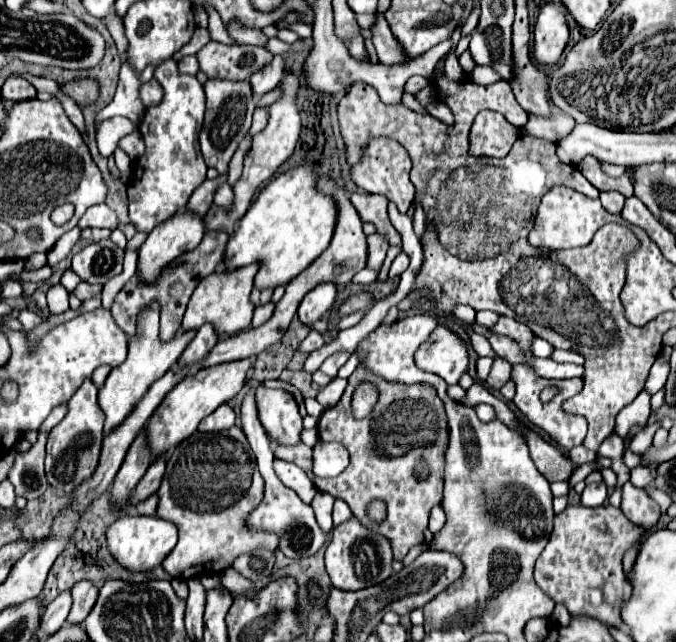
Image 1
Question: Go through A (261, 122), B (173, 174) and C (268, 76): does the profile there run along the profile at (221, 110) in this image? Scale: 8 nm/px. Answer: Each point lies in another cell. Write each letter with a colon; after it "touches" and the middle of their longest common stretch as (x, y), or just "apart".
A: touches (251, 120)
B: touches (200, 150)
C: touches (252, 90)

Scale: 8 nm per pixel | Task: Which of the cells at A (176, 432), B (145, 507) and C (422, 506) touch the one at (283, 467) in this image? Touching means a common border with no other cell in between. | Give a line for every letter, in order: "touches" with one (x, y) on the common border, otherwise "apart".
A: apart
B: apart
C: touches (313, 483)

